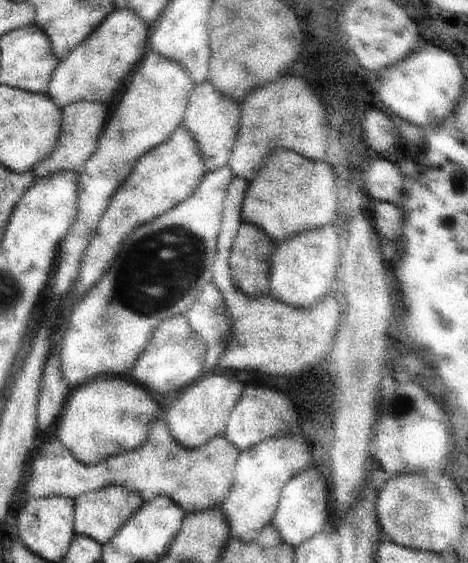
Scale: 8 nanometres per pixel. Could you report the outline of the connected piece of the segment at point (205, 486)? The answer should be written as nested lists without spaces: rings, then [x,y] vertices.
[[[163,416],[154,420],[150,442],[146,442],[142,450],[131,450],[100,461],[97,465],[78,462],[56,436],[50,436],[50,440],[42,440],[42,446],[38,446],[38,454],[34,454],[34,466],[30,466],[30,478],[26,482],[26,494],[34,498],[66,496],[75,499],[82,494],[104,489],[105,486],[122,485],[128,490],[137,490],[146,502],[150,502],[155,496],[166,496],[185,513],[199,513],[209,508],[220,508],[229,496],[240,453],[241,450],[225,435],[212,437],[197,449],[186,448],[174,440]]]

